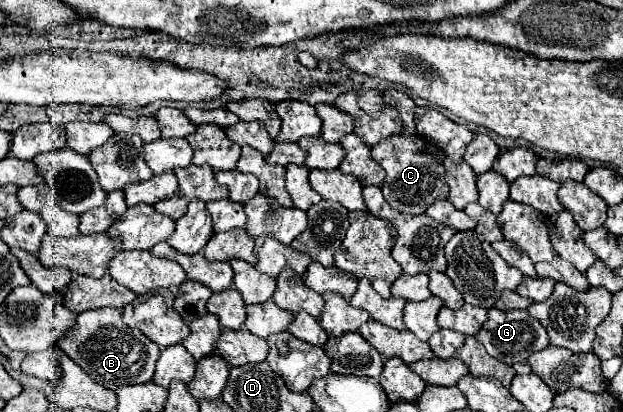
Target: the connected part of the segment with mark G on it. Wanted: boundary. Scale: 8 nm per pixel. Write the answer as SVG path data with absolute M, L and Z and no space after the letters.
M489 309L489 317L475 335L475 339L487 349L487 353L507 365L527 361L527 357L535 351L543 351L549 345L549 337L541 323L533 319L527 311L499 311L499 309Z

